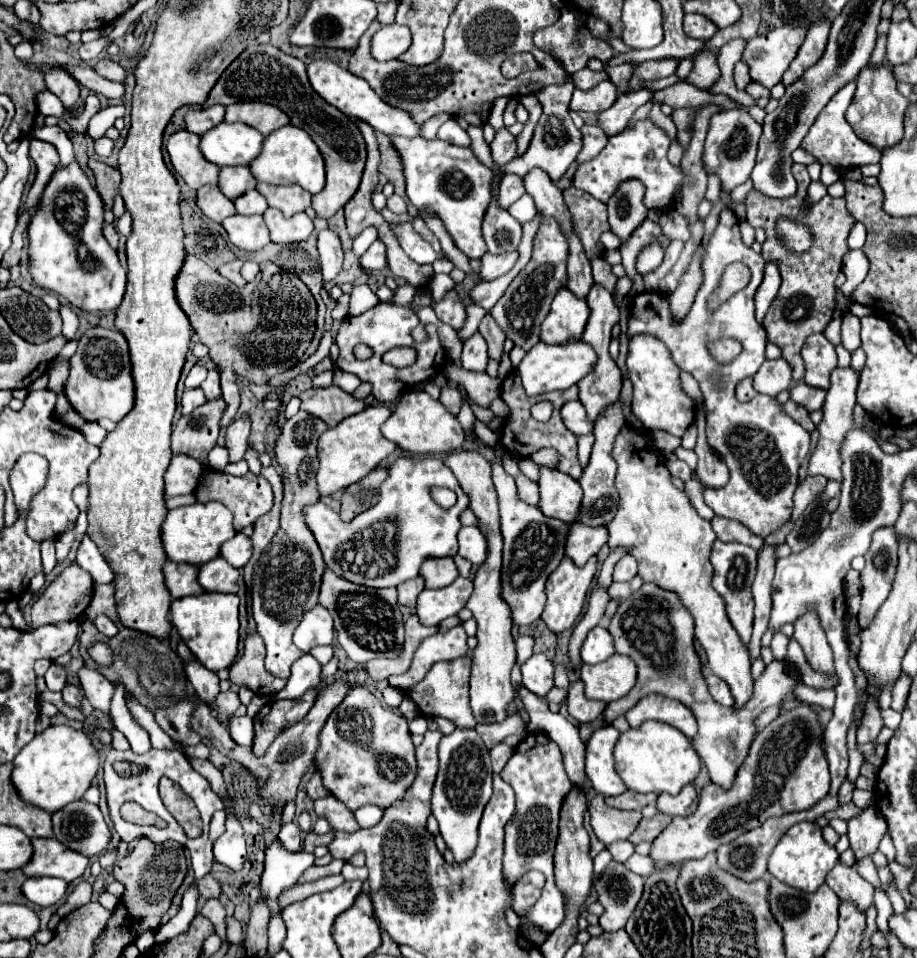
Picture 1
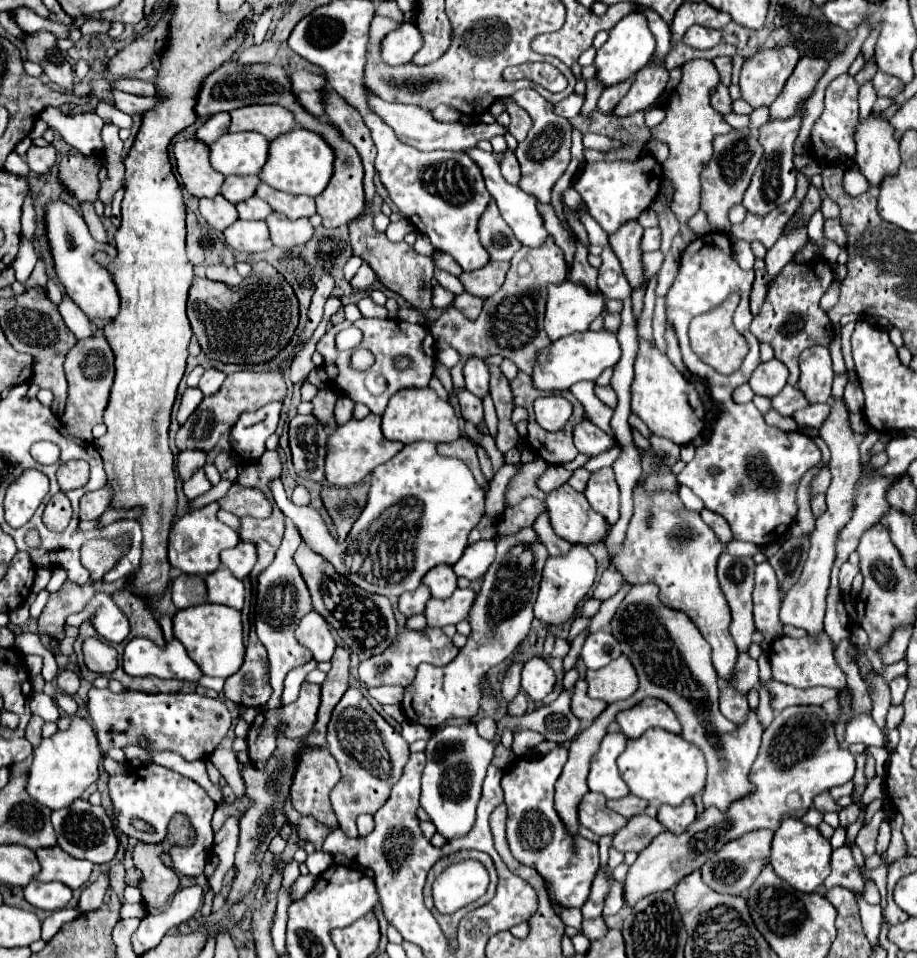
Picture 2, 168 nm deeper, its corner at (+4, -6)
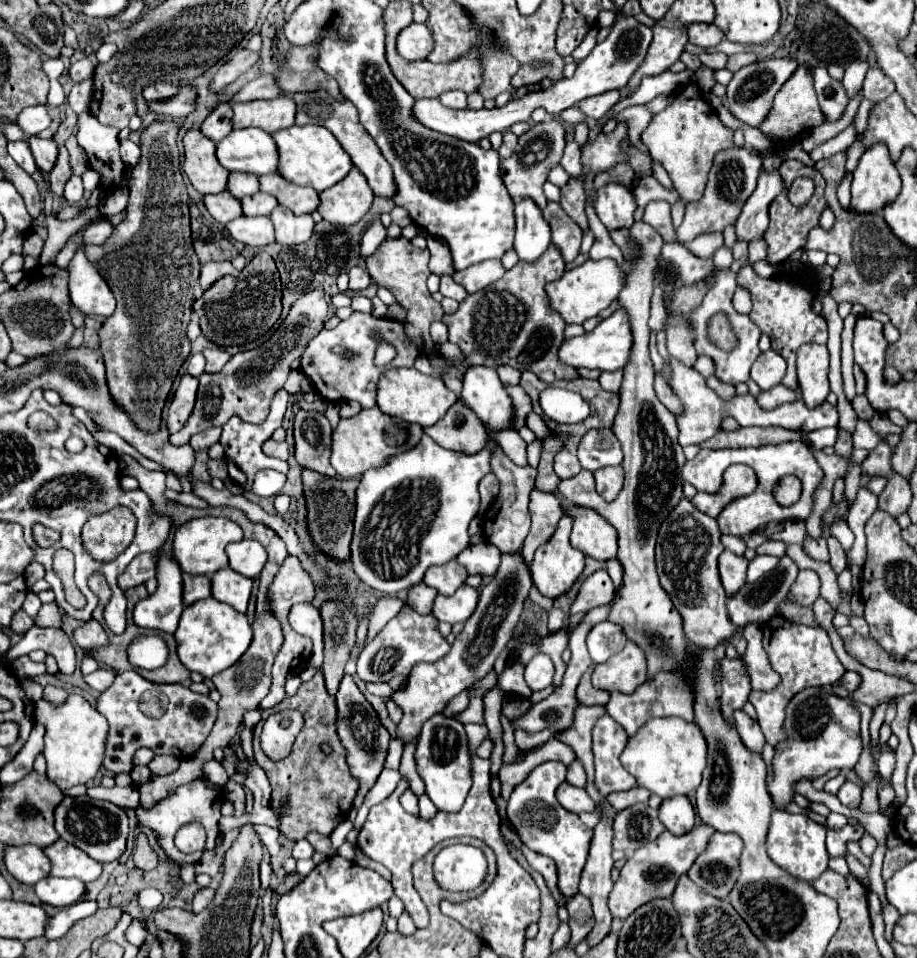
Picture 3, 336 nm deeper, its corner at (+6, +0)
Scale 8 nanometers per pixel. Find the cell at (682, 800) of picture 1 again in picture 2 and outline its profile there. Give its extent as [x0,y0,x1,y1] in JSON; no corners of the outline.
[658,798,696,834]

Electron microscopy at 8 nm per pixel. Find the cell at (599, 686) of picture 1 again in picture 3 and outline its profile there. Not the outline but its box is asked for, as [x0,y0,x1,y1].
[592,642,646,694]

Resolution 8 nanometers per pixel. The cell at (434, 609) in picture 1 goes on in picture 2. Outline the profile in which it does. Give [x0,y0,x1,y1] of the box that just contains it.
[424,588,476,628]

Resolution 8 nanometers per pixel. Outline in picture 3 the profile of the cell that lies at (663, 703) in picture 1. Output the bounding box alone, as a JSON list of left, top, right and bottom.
[606,672,694,736]

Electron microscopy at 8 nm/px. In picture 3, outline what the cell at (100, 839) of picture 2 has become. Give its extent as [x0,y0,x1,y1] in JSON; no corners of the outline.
[54,796,128,862]

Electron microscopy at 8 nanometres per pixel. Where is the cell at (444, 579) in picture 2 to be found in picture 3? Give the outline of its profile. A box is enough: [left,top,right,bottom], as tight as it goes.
[424,560,468,596]

